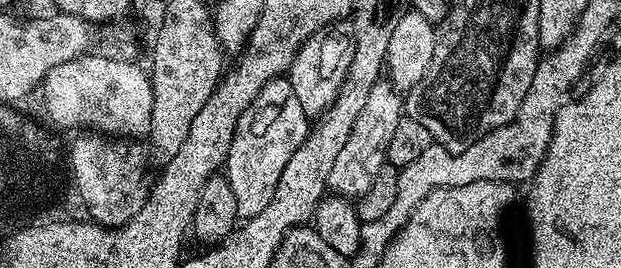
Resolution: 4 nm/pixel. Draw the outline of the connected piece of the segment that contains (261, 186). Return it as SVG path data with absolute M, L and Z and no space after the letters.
M285 76L272 78L239 116L223 173L231 184L231 192L235 192L237 213L242 219L259 216L259 212L271 204L279 176L283 176L283 167L309 135L310 125L310 115L303 112L303 104L299 104L295 88L291 88Z

